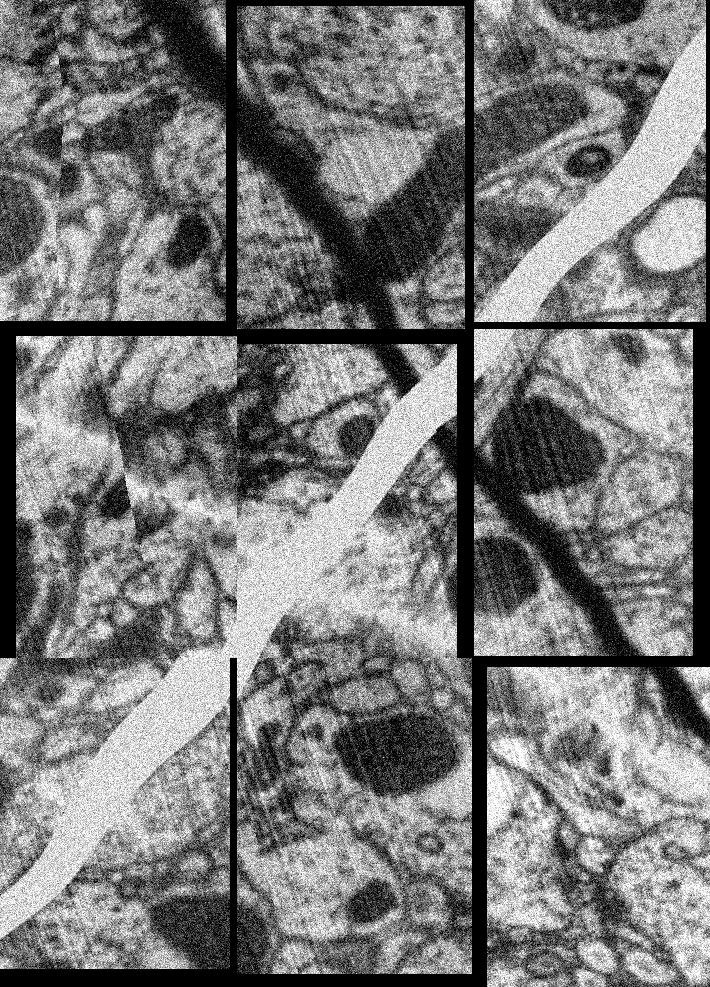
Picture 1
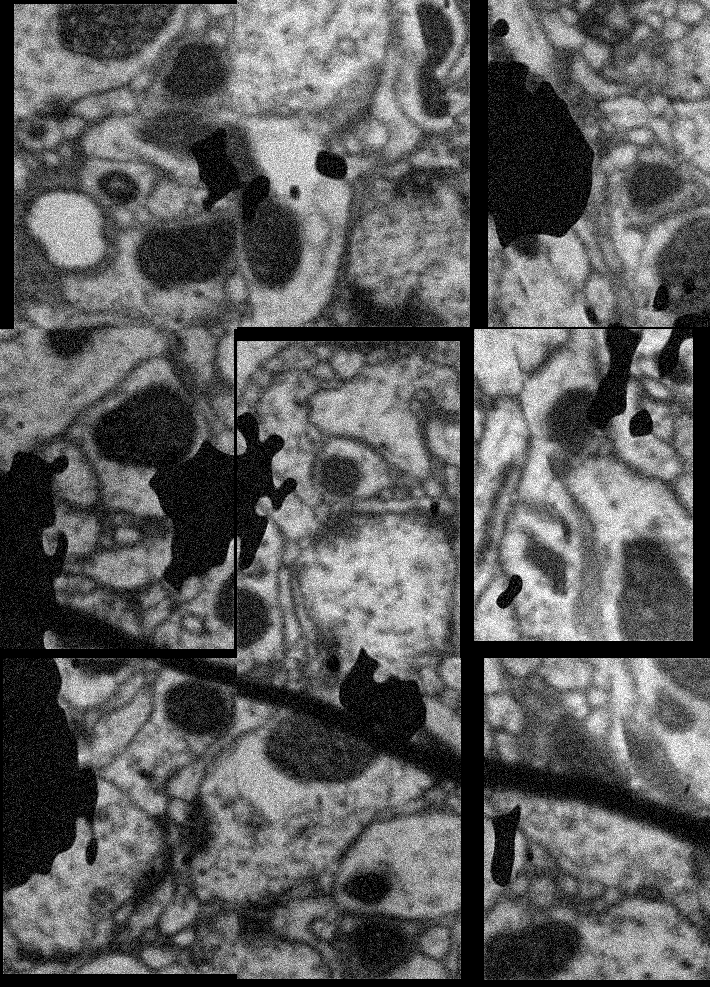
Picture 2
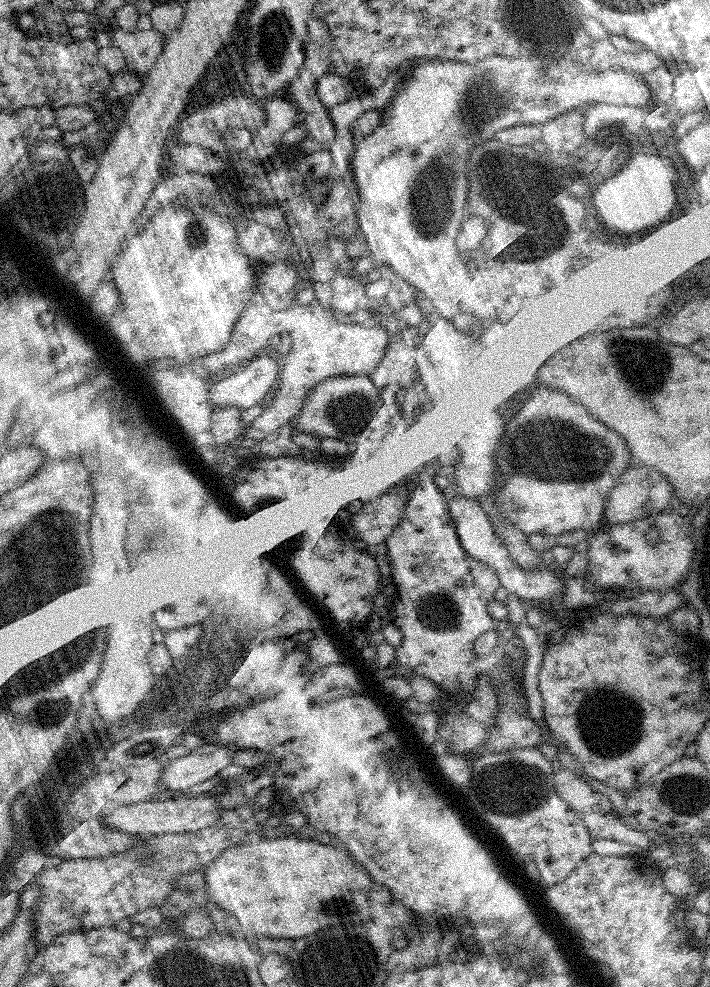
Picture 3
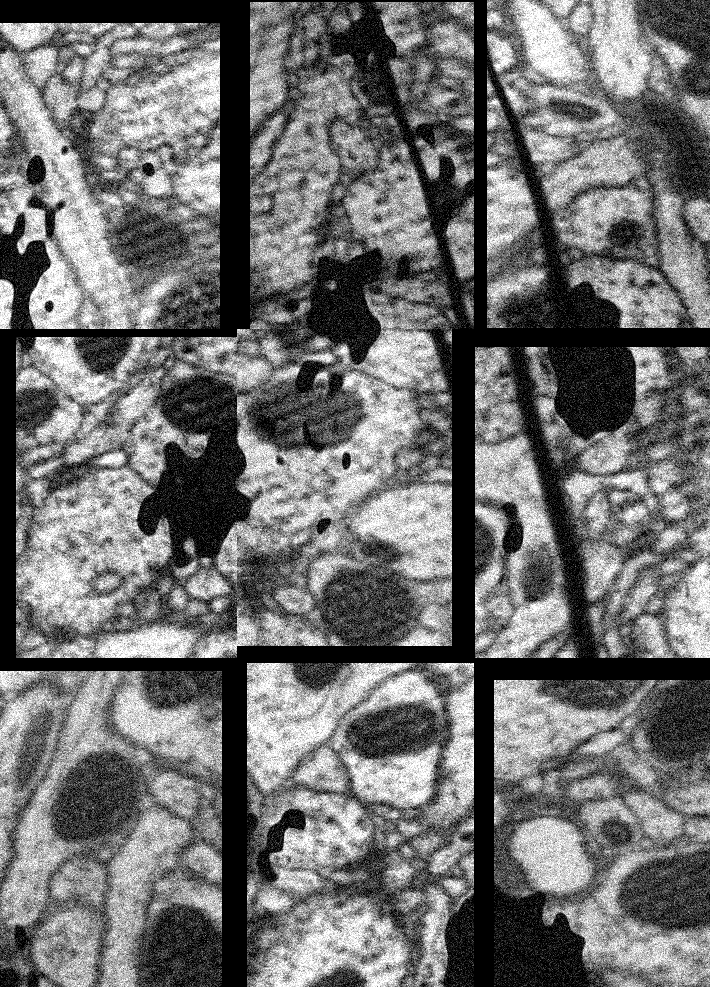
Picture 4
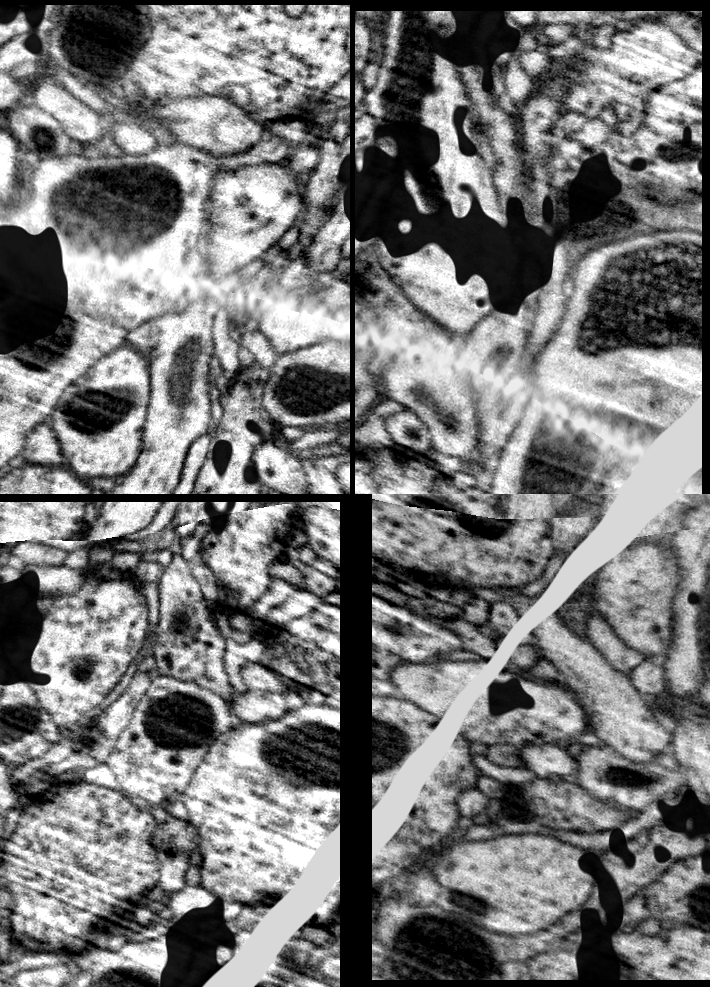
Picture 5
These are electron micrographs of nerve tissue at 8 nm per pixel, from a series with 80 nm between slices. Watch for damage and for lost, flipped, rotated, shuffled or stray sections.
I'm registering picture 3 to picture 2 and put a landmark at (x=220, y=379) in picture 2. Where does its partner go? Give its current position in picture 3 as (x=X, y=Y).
(x=452, y=368)

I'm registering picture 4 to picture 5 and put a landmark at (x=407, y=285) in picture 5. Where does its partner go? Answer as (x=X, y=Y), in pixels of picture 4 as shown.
(x=683, y=646)

